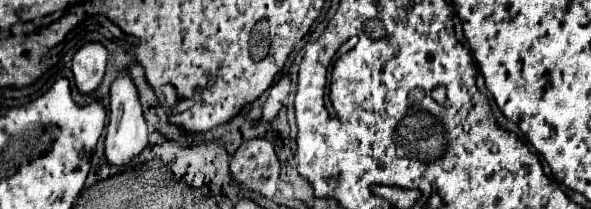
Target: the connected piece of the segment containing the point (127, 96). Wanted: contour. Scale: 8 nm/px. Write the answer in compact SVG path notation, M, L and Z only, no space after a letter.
M118 74L110 88L110 122L106 128L106 158L112 166L130 164L134 156L138 156L148 144L148 126L142 116L142 106L138 102L138 92L134 90L134 82L126 78L126 74Z

